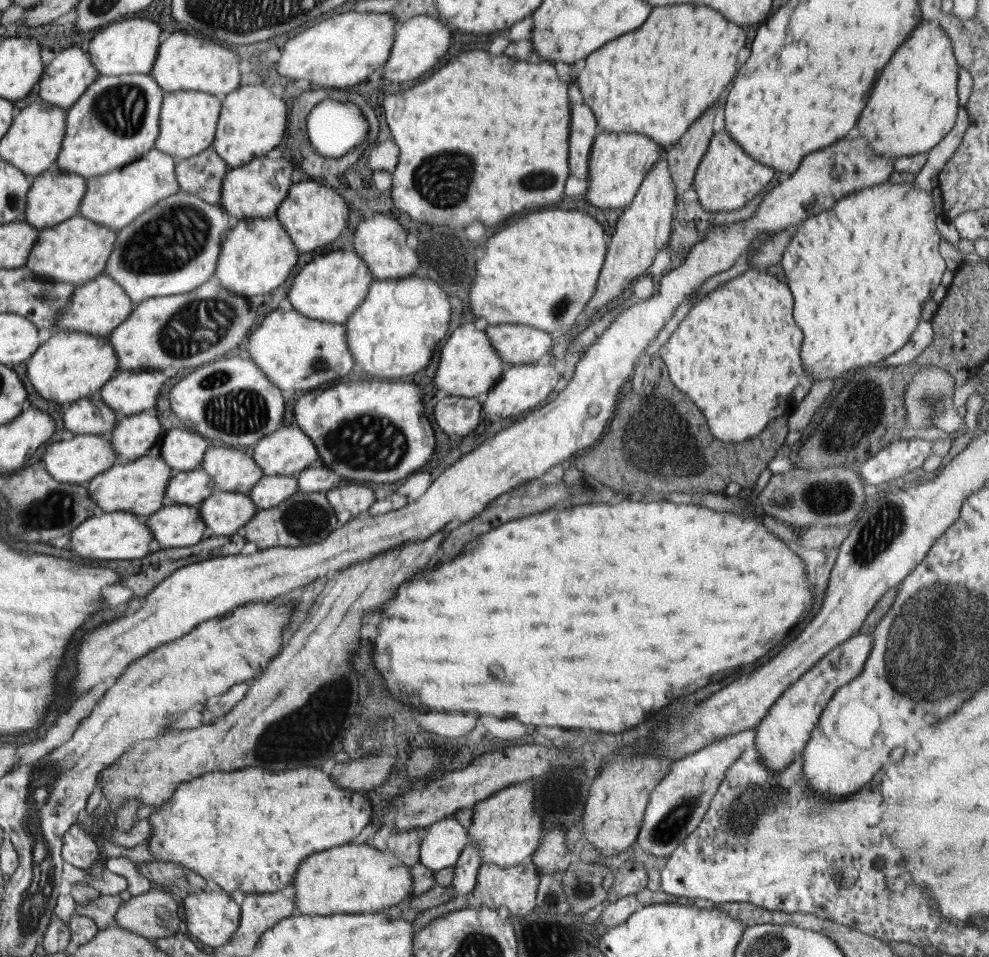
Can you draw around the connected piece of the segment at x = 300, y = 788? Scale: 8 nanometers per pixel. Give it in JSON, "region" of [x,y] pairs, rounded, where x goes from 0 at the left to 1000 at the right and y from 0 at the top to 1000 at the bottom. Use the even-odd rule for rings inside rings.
{"region":[[[247,801],[238,806],[205,809],[181,819],[172,837],[152,852],[155,868],[151,874],[155,899],[177,901],[192,907],[208,920],[216,920],[228,932],[276,933],[296,924],[303,902],[314,892],[354,881],[374,861],[376,842],[364,828],[342,823],[334,809],[322,803],[297,807]]]}

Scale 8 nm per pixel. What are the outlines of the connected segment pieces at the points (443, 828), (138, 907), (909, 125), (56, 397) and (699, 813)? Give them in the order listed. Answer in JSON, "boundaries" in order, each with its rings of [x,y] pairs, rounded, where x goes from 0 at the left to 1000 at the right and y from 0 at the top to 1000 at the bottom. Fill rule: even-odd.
{"boundaries":[[[[457,853],[440,859],[431,865],[431,870],[429,870],[428,876],[426,876],[423,902],[427,902],[431,907],[439,911],[451,906],[458,906],[465,897],[466,888],[474,880],[474,874],[472,871],[474,871],[474,867]]],[[[154,927],[150,932],[134,936],[127,941],[119,951],[116,957],[116,966],[131,974],[152,981],[172,979],[182,974],[180,968],[184,966],[180,951],[183,945],[176,939],[172,932]]],[[[933,21],[892,73],[868,125],[883,161],[917,164],[938,160],[965,132],[970,113],[969,74],[963,41],[950,27]]],[[[53,346],[41,363],[27,376],[28,399],[51,418],[68,424],[100,410],[119,389],[117,366],[109,351],[97,352],[79,346]]],[[[755,762],[746,767],[724,773],[706,786],[695,788],[680,797],[676,809],[665,818],[658,828],[653,843],[650,860],[644,876],[644,882],[653,892],[674,894],[696,874],[706,862],[709,855],[718,845],[718,839],[726,828],[727,819],[733,812],[744,792],[758,778],[762,778],[764,765]]]]}

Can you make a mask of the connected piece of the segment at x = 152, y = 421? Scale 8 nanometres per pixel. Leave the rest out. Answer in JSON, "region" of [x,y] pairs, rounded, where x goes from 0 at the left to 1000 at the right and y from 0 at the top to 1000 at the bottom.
{"region":[[[148,431],[122,437],[125,439],[119,439],[110,459],[117,469],[118,485],[127,485],[146,476],[162,460],[164,443]]]}

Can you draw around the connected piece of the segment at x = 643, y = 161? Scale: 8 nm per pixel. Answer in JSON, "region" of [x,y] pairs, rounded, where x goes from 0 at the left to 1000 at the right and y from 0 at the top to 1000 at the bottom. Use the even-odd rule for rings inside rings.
{"region":[[[612,138],[605,140],[600,148],[594,189],[595,201],[589,209],[590,213],[599,214],[603,218],[630,219],[643,206],[653,181],[668,166],[671,155],[663,150],[658,144],[641,138]]]}

